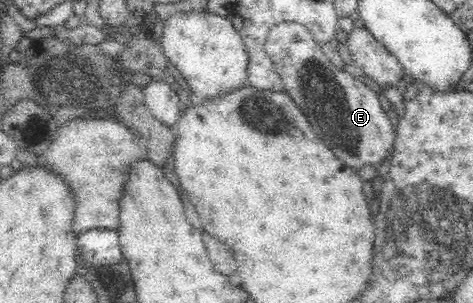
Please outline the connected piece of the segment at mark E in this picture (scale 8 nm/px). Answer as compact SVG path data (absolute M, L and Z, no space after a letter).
M278 21L268 30L264 41L265 54L272 61L274 70L283 84L283 91L296 103L306 115L312 130L318 138L334 152L350 168L378 168L386 162L395 150L397 127L394 118L388 117L378 101L378 95L371 90L362 79L340 69L324 54L322 47L316 42L313 34L296 21Z

